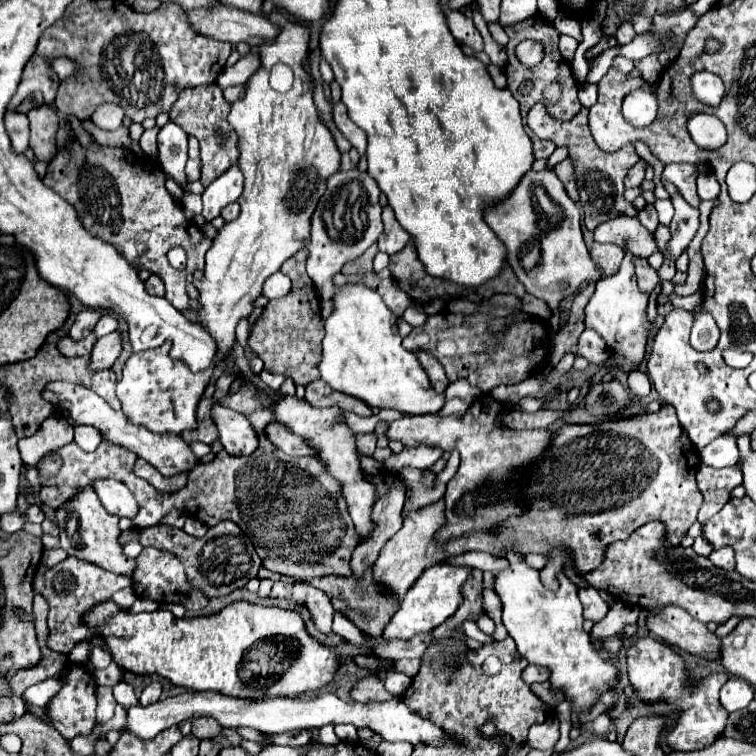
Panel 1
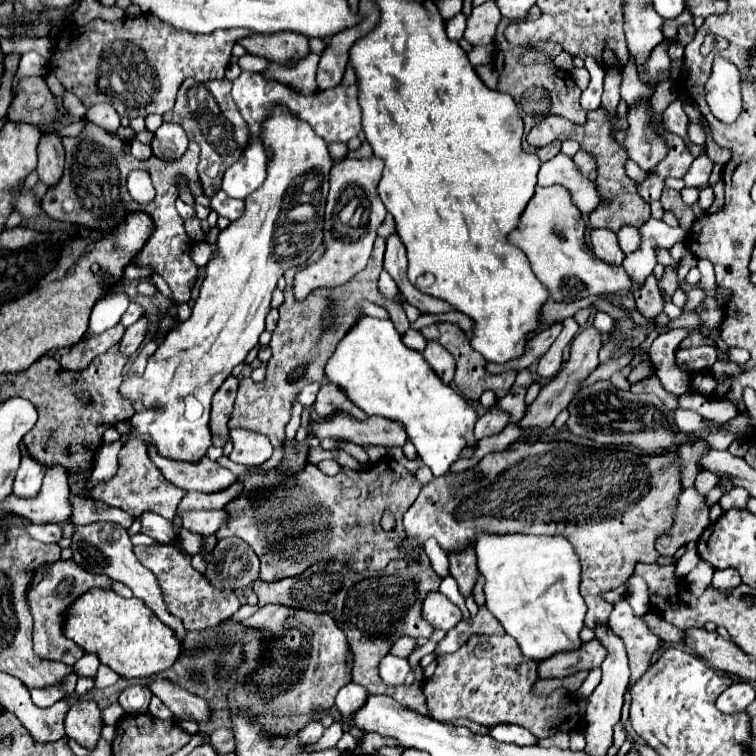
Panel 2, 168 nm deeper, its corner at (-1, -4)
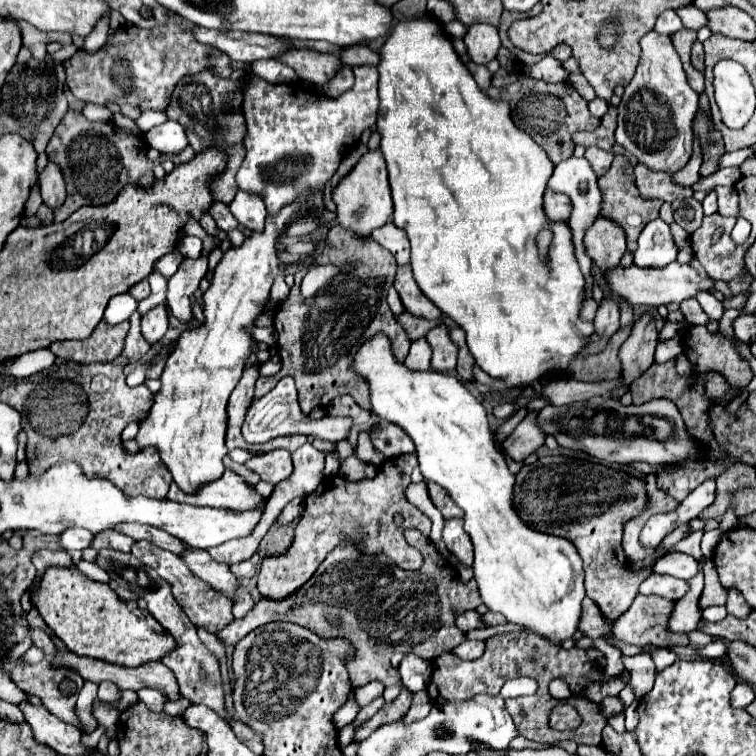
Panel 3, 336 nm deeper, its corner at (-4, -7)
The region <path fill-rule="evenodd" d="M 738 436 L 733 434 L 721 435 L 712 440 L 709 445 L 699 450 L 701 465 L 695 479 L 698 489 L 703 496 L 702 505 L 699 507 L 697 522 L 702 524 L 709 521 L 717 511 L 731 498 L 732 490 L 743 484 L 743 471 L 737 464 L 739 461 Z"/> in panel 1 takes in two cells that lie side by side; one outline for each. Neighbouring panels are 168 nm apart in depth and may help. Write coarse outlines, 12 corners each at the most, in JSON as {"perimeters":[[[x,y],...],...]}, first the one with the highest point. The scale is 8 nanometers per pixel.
{"perimeters":[[[721,435],[699,450],[701,464],[733,467],[738,436]],[[701,464],[695,479],[703,496],[697,522],[704,524],[743,484],[738,464]]]}

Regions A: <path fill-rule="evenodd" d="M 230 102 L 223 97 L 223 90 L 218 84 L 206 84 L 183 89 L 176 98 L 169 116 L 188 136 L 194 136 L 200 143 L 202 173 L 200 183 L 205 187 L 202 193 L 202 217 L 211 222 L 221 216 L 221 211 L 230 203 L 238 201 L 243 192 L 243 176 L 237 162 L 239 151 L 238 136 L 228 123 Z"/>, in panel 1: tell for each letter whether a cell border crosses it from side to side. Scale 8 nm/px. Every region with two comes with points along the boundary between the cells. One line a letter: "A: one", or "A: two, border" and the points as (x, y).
A: two, border (236, 164), (232, 164), (205, 188)

